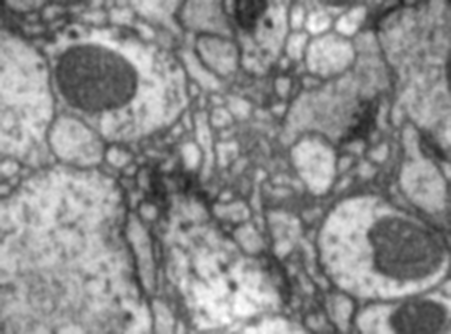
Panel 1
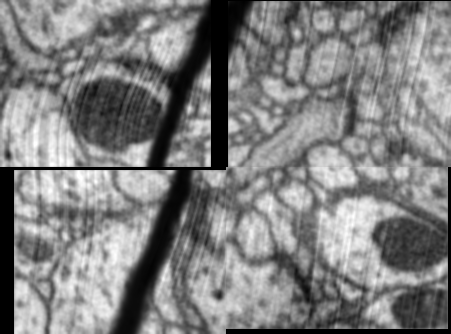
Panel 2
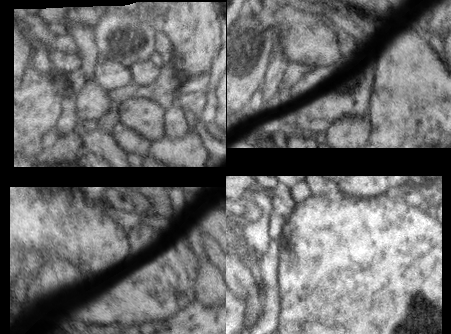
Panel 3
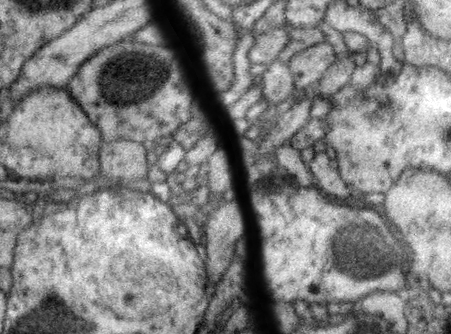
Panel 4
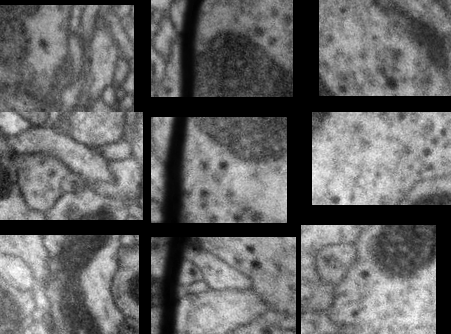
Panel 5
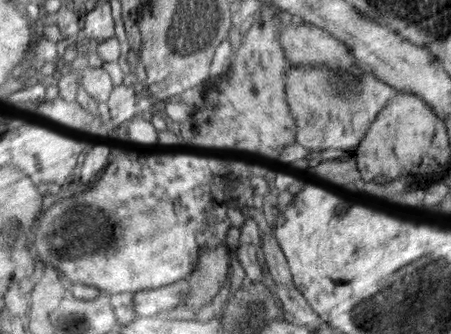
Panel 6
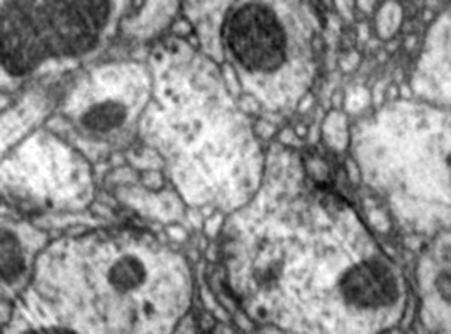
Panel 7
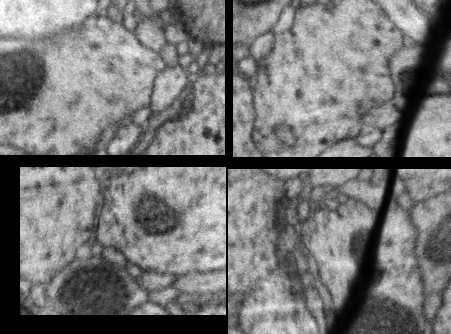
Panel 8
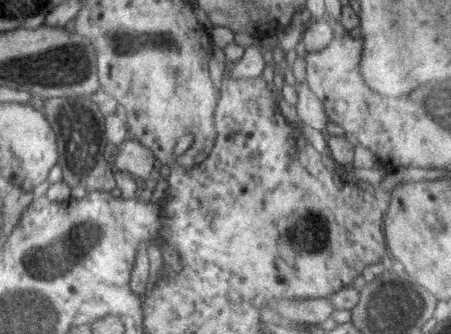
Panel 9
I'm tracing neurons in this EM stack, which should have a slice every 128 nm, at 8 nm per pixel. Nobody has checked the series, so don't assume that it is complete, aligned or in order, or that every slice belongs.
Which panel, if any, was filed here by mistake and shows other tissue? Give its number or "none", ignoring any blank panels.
5

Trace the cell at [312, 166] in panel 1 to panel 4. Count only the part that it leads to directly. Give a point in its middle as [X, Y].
[324, 166]

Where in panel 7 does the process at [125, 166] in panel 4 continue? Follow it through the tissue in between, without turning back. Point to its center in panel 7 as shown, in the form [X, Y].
[163, 206]

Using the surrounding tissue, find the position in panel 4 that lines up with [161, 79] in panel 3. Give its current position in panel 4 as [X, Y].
[283, 24]

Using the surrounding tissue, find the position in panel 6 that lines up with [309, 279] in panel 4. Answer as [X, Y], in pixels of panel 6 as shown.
[128, 256]

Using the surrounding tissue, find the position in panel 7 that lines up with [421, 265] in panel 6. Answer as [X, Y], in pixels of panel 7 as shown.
[44, 333]

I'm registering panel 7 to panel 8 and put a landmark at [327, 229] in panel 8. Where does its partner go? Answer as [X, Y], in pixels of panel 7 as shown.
[175, 270]

